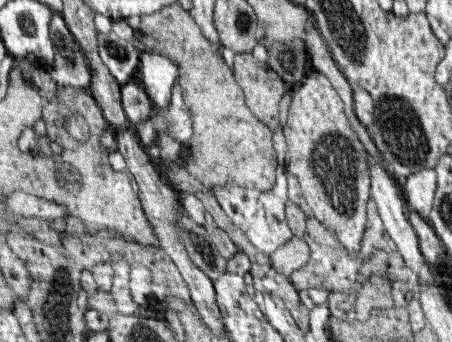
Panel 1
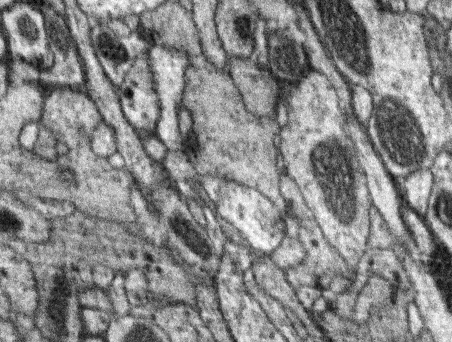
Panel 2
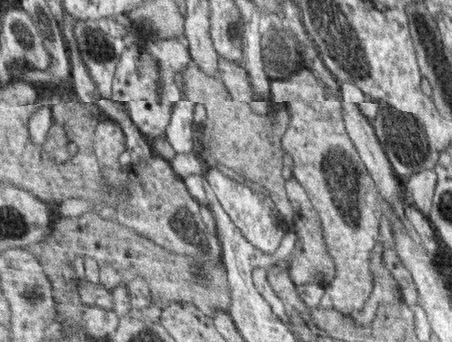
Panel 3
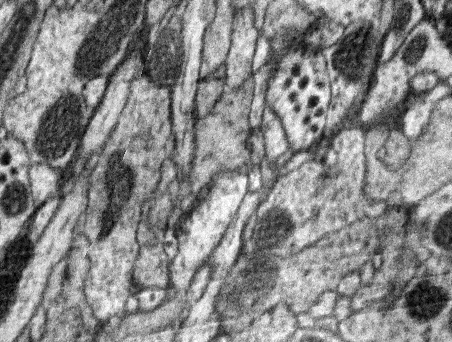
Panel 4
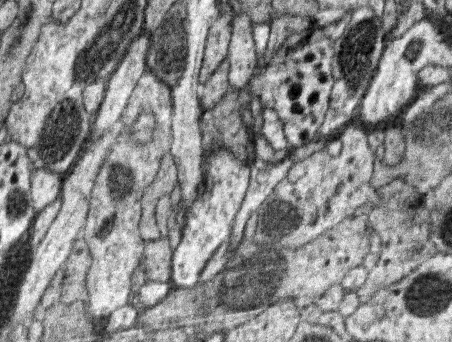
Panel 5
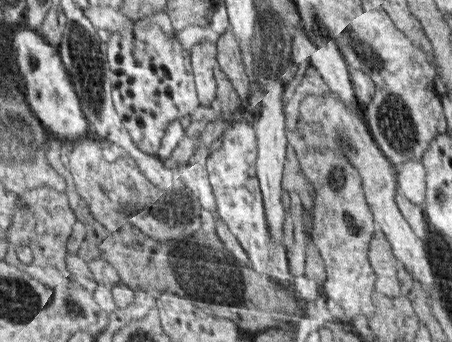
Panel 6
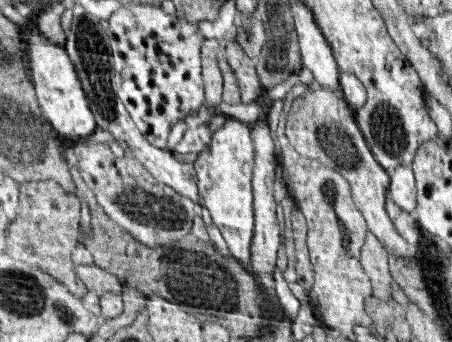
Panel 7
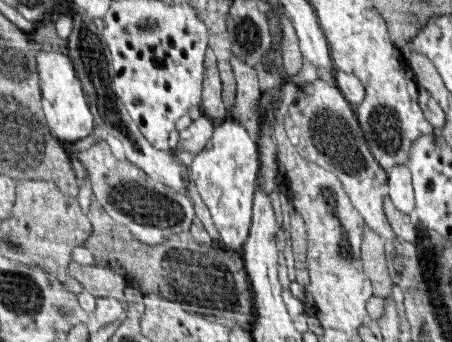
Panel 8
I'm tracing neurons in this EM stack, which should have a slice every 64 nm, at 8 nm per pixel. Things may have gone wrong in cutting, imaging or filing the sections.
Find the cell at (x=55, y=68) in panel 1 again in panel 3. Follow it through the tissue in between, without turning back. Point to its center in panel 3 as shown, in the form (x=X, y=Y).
(x=60, y=68)

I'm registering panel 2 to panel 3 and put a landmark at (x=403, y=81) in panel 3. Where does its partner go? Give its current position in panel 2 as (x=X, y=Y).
(x=411, y=82)

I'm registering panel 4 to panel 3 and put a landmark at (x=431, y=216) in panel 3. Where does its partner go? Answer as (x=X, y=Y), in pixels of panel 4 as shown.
(x=30, y=209)

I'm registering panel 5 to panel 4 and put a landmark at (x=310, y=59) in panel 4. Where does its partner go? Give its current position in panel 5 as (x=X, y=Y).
(x=312, y=53)

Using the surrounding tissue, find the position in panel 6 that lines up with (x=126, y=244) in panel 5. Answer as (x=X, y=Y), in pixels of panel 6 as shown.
(x=332, y=237)

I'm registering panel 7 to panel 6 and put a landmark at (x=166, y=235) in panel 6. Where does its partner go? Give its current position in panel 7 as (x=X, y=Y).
(x=159, y=242)

